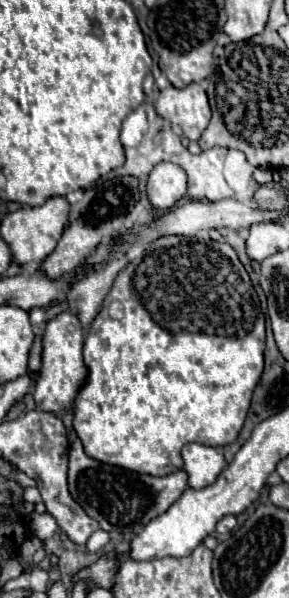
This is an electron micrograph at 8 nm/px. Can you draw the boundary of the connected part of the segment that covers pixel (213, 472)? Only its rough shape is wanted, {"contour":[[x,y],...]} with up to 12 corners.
{"contour":[[206,444],[182,448],[192,488],[212,484],[226,466],[222,452]]}

